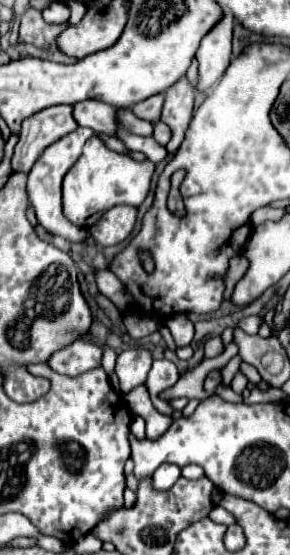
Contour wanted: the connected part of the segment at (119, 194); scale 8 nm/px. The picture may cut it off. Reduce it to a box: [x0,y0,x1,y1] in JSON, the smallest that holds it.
[62,137,154,229]

